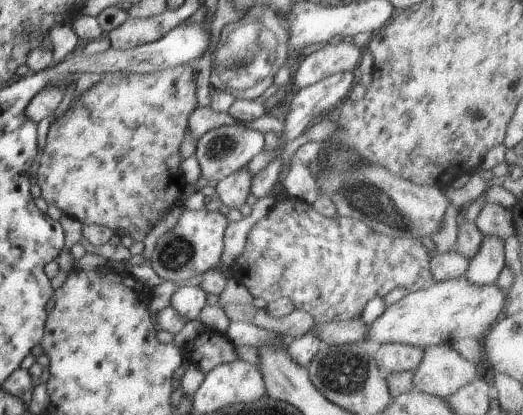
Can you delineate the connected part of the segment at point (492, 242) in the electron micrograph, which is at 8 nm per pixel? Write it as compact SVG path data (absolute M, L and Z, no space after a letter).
M485 235L478 253L469 261L465 276L468 283L478 287L494 285L505 266L505 243L500 237Z

